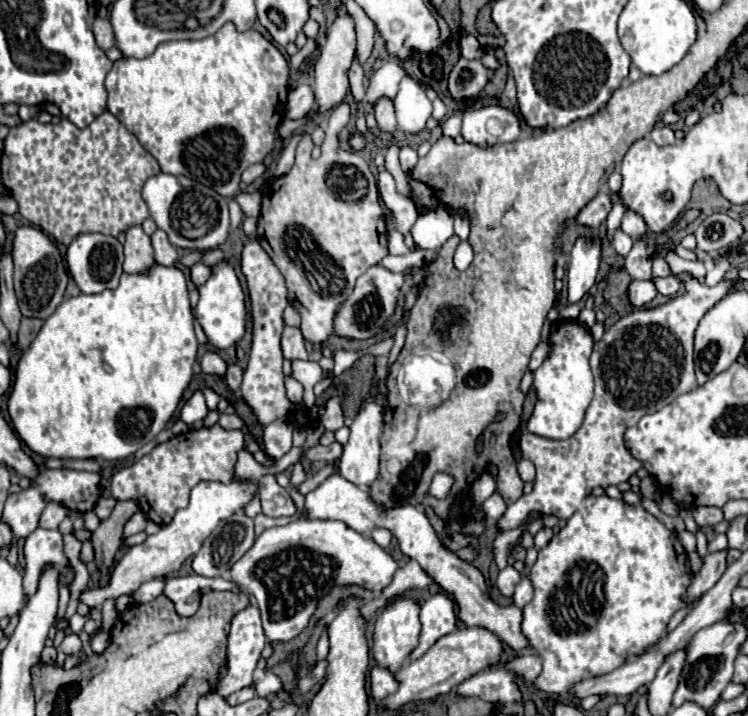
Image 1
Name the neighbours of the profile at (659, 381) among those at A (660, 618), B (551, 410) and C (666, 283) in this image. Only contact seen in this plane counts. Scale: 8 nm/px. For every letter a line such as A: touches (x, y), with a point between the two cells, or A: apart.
A: touches (576, 509)
B: touches (585, 410)
C: touches (679, 281)

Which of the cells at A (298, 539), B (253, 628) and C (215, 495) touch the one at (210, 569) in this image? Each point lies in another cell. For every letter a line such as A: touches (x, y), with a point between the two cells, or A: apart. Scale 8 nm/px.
A: touches (241, 556)
B: apart
C: touches (215, 527)

